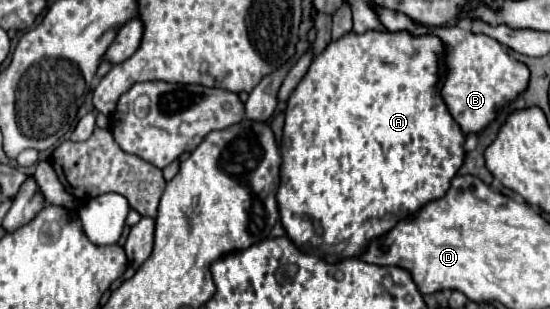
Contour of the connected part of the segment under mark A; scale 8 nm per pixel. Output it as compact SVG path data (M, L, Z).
M369 30L365 34L349 32L349 34L341 36L339 40L331 42L321 54L315 56L315 60L311 62L307 74L301 78L301 82L297 84L297 88L293 90L293 94L287 100L285 128L283 128L280 143L282 163L280 168L280 185L279 190L277 190L277 204L279 204L280 222L283 222L283 228L285 228L287 236L297 246L311 246L311 248L315 248L321 242L325 242L325 244L345 242L343 256L345 258L359 256L365 250L365 244L371 238L383 236L399 220L411 216L421 206L425 206L429 200L437 200L437 198L445 196L445 192L451 186L453 176L457 174L457 170L463 164L463 158L465 158L465 152L463 152L465 136L463 136L461 128L455 124L455 120L451 118L443 98L435 100L437 84L439 84L439 58L441 58L443 52L445 52L445 46L443 46L441 38L437 38L433 34L413 36L407 30L399 30L399 32Z

